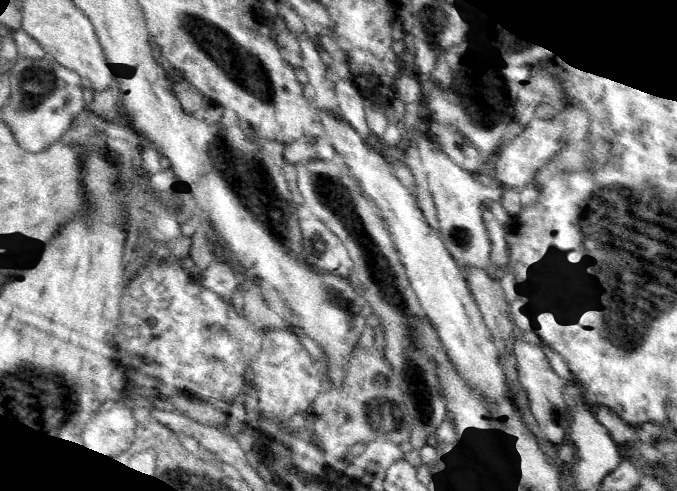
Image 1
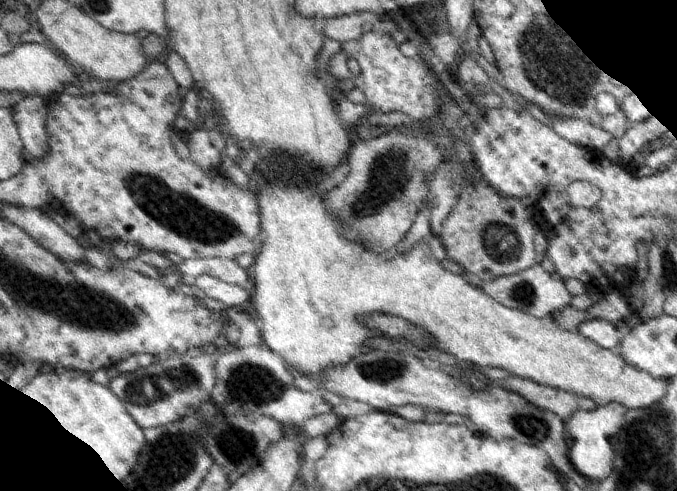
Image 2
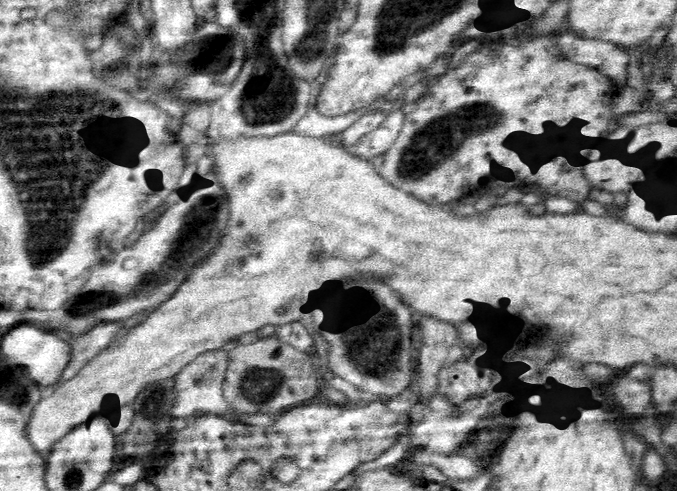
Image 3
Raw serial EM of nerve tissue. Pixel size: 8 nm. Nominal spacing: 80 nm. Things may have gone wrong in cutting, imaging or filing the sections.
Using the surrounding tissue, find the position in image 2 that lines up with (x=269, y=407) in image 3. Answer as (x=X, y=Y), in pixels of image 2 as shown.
(x=510, y=214)

